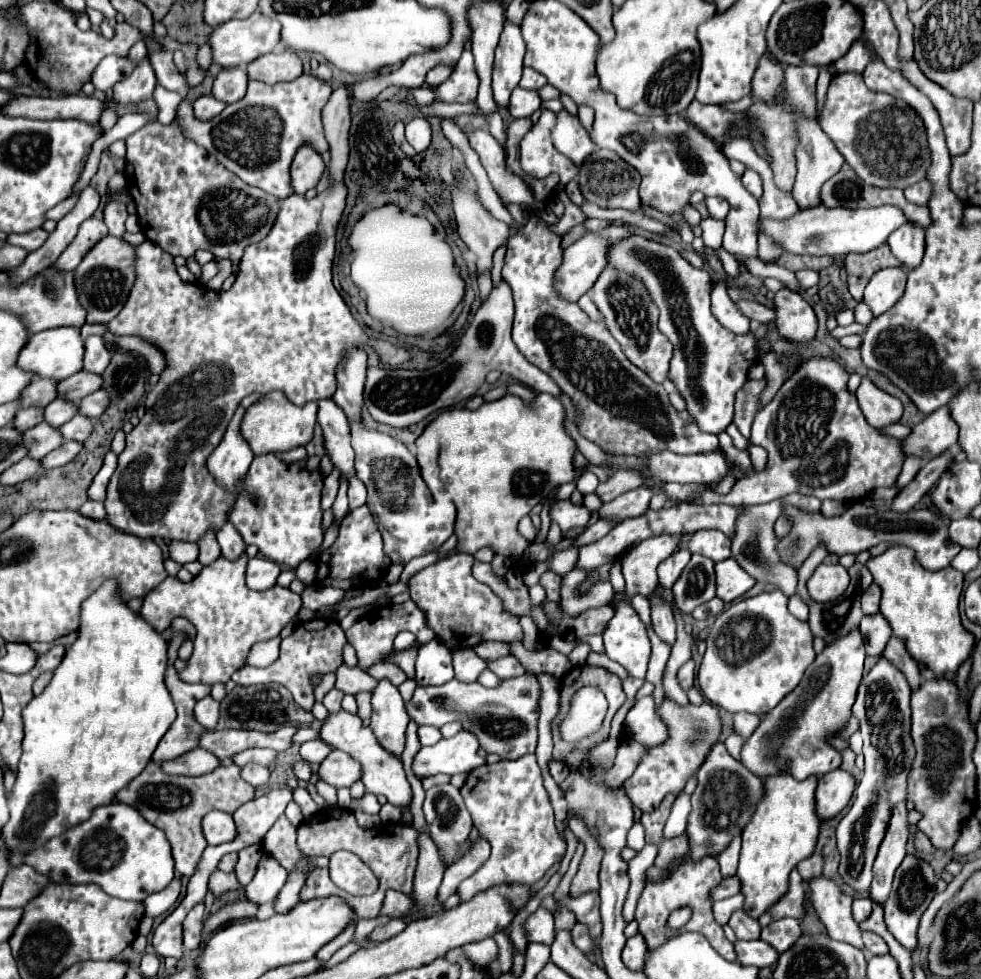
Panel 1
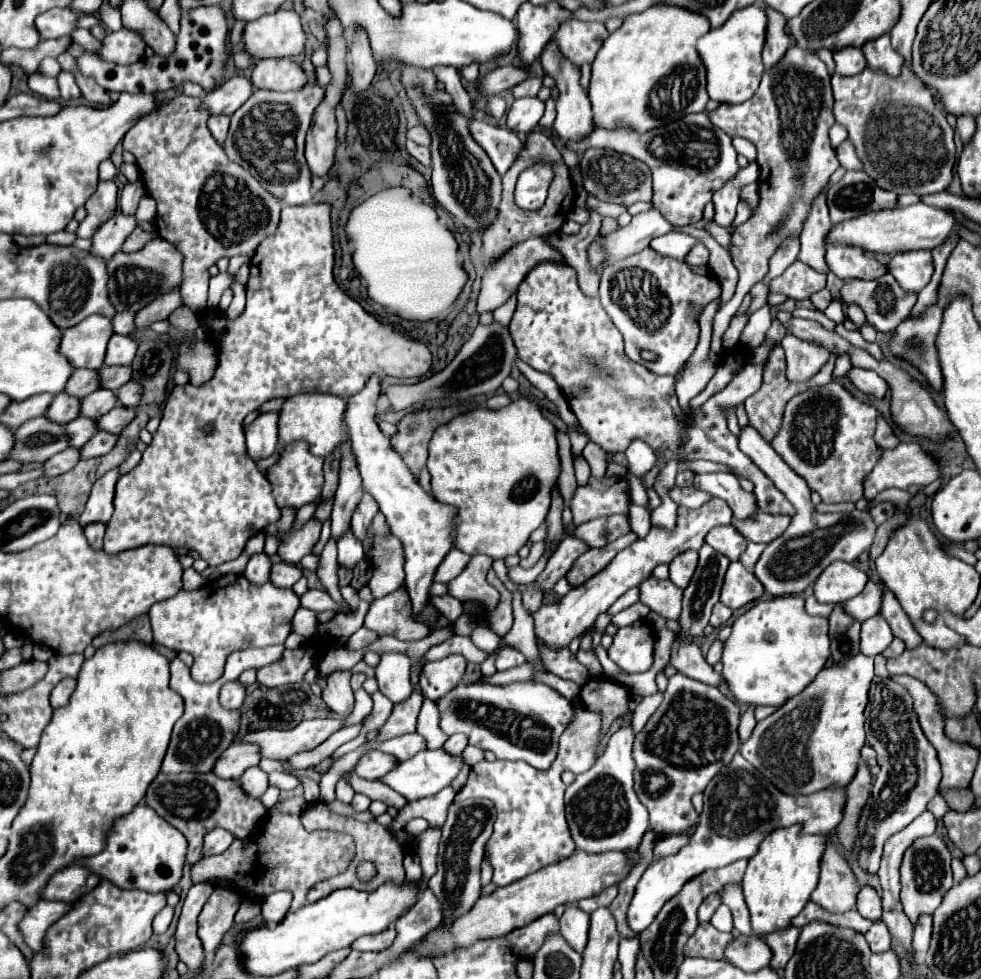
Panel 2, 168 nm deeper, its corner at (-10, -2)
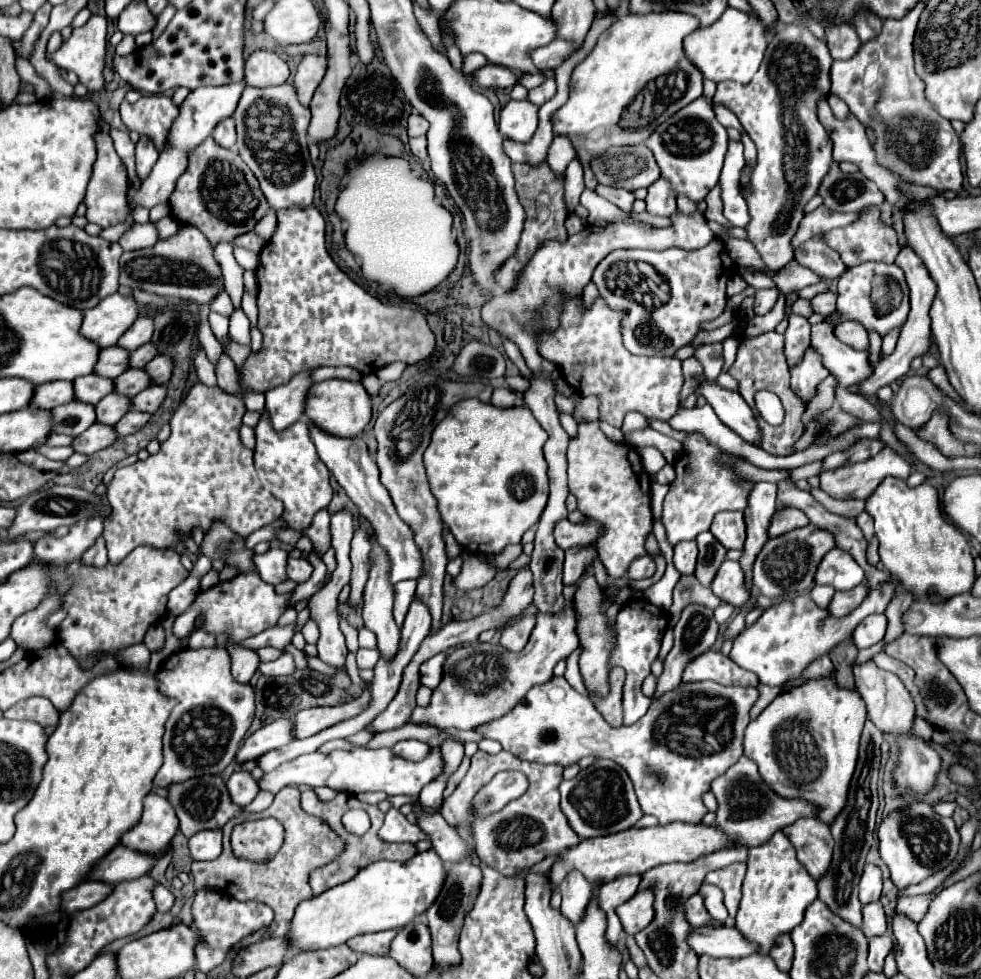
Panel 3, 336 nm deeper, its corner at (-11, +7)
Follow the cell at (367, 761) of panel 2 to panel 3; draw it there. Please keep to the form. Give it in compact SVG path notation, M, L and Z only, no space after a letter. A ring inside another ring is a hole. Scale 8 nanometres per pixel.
M402 740L402 742L394 744L390 750L392 750L396 756L404 758L404 760L418 762L418 758L424 758L424 756L426 756L426 750L430 750L430 744L420 742L420 740Z

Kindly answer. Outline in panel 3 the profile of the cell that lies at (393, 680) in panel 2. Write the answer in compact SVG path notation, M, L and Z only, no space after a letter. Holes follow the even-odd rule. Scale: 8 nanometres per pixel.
M374 544L374 550L370 552L370 556L374 564L370 568L370 578L364 588L362 620L364 620L364 626L372 630L378 638L380 656L390 660L400 650L400 628L396 626L392 616L394 592L392 592L392 586L386 582L386 568L388 568L386 554L382 554L382 548Z

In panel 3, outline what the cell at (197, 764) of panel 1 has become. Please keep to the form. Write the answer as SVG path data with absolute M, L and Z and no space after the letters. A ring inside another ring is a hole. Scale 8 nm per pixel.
M276 720L276 722L270 722L266 726L262 726L260 730L256 730L254 734L250 734L240 750L236 752L236 760L240 764L248 762L248 760L256 760L260 758L262 754L274 750L274 748L280 748L288 742L292 742L294 738L290 738L290 720Z

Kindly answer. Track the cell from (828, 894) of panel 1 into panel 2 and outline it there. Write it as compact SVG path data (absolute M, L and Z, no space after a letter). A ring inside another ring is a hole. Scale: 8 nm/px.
M831 835L825 837L827 847L821 857L821 873L817 889L811 895L811 901L821 905L833 913L845 913L853 909L855 897L859 893L859 885L855 881L853 871L849 869L843 855L837 851Z

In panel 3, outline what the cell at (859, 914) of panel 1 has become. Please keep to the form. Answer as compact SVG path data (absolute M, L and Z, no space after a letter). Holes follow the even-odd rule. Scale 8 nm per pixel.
M866 864L862 880L860 880L860 902L862 904L878 902L880 900L880 892L882 892L880 868L874 866L874 864Z

